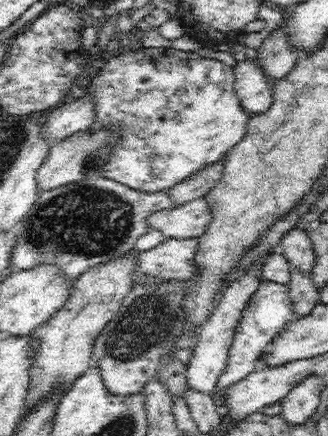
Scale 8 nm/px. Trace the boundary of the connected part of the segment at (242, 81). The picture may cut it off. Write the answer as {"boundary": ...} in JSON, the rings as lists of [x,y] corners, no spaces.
{"boundary":[[[239,61],[233,67],[234,90],[243,109],[250,115],[265,113],[273,103],[271,81],[258,61]]]}

